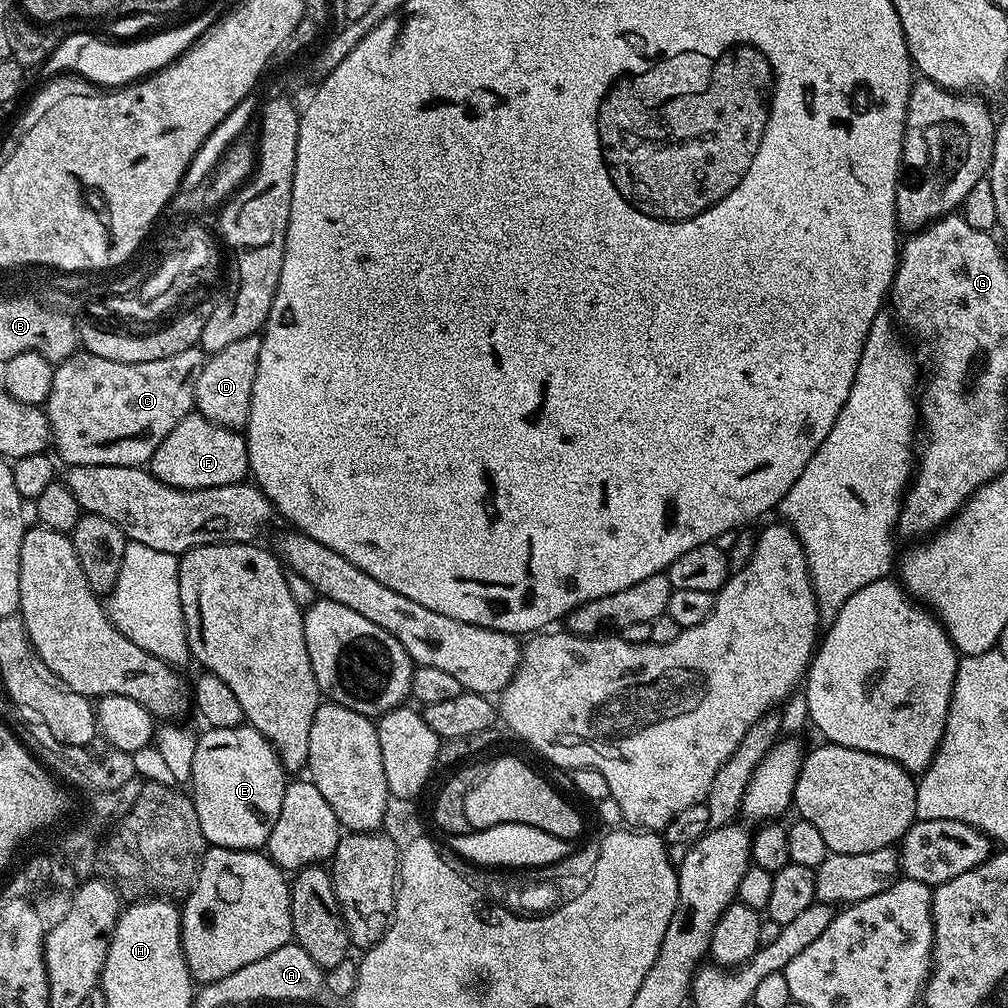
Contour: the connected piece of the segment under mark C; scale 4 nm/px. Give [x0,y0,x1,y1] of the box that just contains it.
[46,347,205,467]

